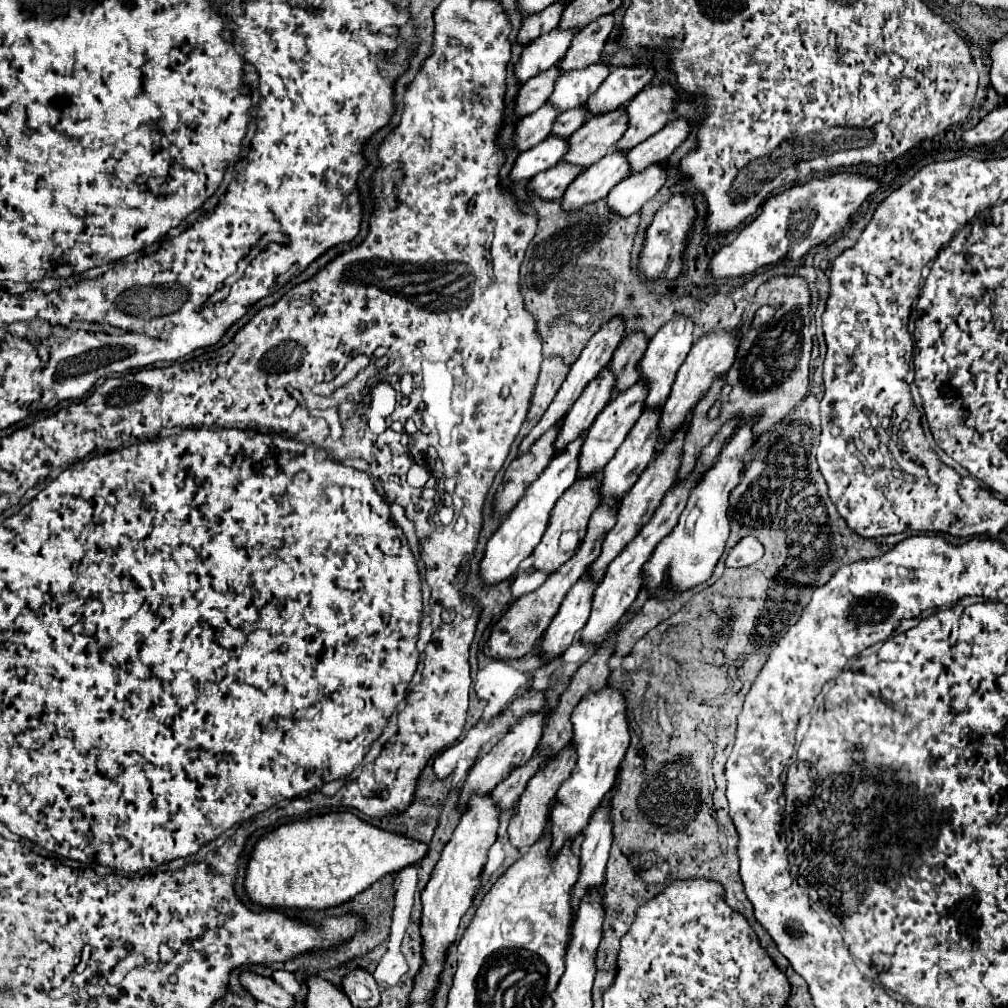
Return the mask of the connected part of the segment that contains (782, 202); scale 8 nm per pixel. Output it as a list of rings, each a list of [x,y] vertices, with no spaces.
[[[839,171],[821,179],[813,177],[807,183],[771,195],[761,205],[761,213],[747,227],[743,227],[741,233],[729,245],[725,245],[713,257],[709,265],[711,275],[715,279],[739,277],[743,273],[753,273],[755,269],[775,263],[779,259],[799,261],[809,249],[849,227],[851,215],[875,189],[877,189],[877,179],[865,173]]]

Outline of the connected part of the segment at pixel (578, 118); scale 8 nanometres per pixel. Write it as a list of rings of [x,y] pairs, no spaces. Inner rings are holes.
[[[581,105],[577,109],[569,109],[559,115],[551,133],[559,135],[559,137],[569,137],[585,123],[585,119],[587,119],[587,105]]]

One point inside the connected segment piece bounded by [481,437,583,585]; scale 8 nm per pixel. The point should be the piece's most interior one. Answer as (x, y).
(521, 530)

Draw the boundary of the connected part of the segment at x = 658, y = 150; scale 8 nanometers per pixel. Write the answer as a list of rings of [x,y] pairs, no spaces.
[[[677,117],[671,123],[667,123],[661,131],[657,131],[649,139],[645,139],[643,143],[635,145],[627,153],[627,159],[629,159],[629,165],[631,165],[631,173],[643,171],[651,163],[665,161],[689,137],[691,129],[693,129],[691,121],[687,121],[683,117]]]

